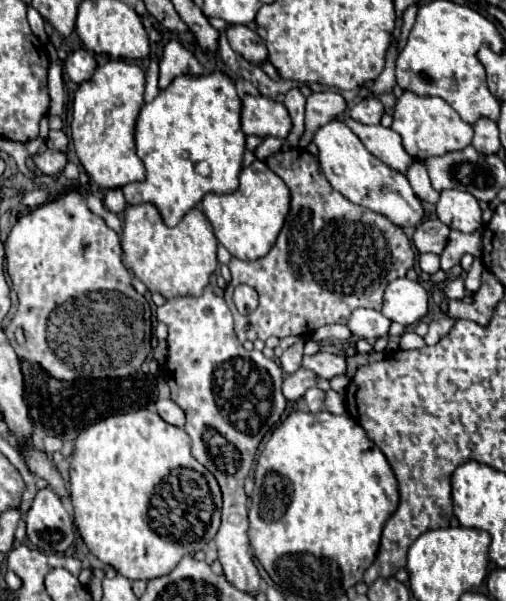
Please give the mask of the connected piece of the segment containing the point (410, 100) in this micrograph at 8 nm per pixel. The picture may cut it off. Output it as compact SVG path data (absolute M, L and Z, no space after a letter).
M404 91L394 109L392 129L402 137L402 145L412 157L436 157L450 151L460 151L472 141L472 127L460 121L460 115L440 97L418 97L412 91Z

